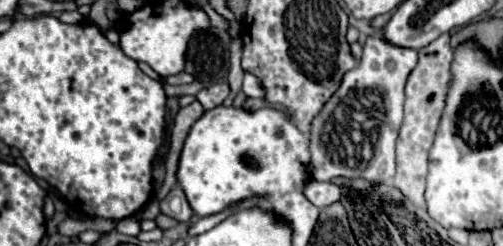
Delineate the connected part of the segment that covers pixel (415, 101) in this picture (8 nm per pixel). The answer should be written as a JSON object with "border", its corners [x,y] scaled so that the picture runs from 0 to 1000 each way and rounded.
{"border":[[[877,138],[865,171],[857,171],[857,187],[833,203],[833,252],[809,325],[805,480],[789,569],[789,707],[781,724],[781,748],[801,789],[809,789],[809,805],[817,805],[825,837],[845,837],[841,780],[845,780],[845,715],[849,715],[849,626],[861,593],[865,537],[873,520],[877,463],[885,439],[889,374],[901,333],[897,252],[901,252],[901,211],[893,211],[893,138]]]}

